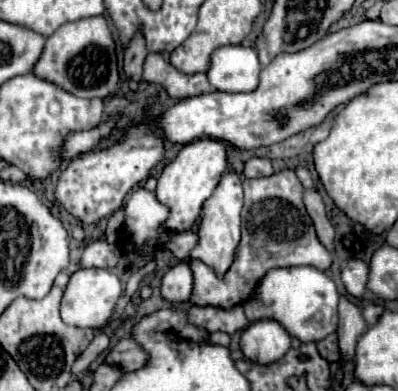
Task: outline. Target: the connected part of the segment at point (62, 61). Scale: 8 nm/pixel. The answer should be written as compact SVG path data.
M88 16L62 24L48 36L44 52L32 70L38 78L50 80L80 98L106 98L118 86L118 62L112 30L104 16Z

